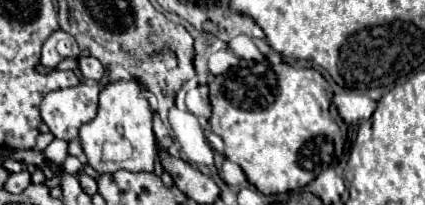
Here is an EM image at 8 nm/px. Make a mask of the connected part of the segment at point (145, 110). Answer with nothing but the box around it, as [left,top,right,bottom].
[79,80,157,172]

